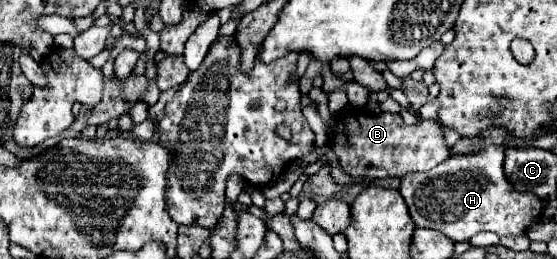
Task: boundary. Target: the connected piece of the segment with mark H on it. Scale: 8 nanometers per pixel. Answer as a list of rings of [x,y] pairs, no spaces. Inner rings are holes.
[[[487,146],[477,154],[451,154],[439,166],[427,172],[413,172],[401,178],[399,192],[419,228],[443,232],[453,242],[467,242],[477,232],[495,232],[499,236],[517,236],[531,222],[541,218],[541,200],[511,188],[503,174],[503,146]]]

